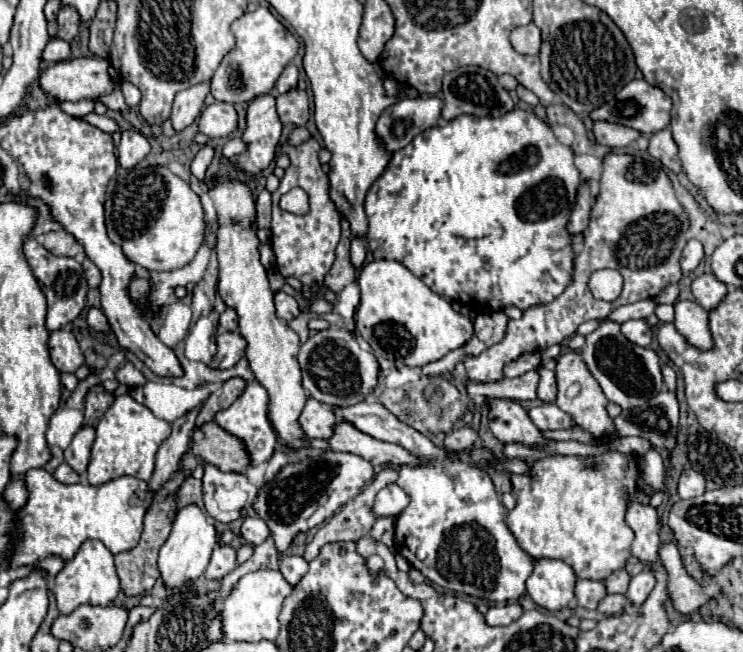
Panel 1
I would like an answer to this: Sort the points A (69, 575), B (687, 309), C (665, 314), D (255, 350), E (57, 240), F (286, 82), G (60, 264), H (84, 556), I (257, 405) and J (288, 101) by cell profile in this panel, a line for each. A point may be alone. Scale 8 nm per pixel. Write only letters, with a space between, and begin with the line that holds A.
A H
B
C
D
E
F
G
I
J

